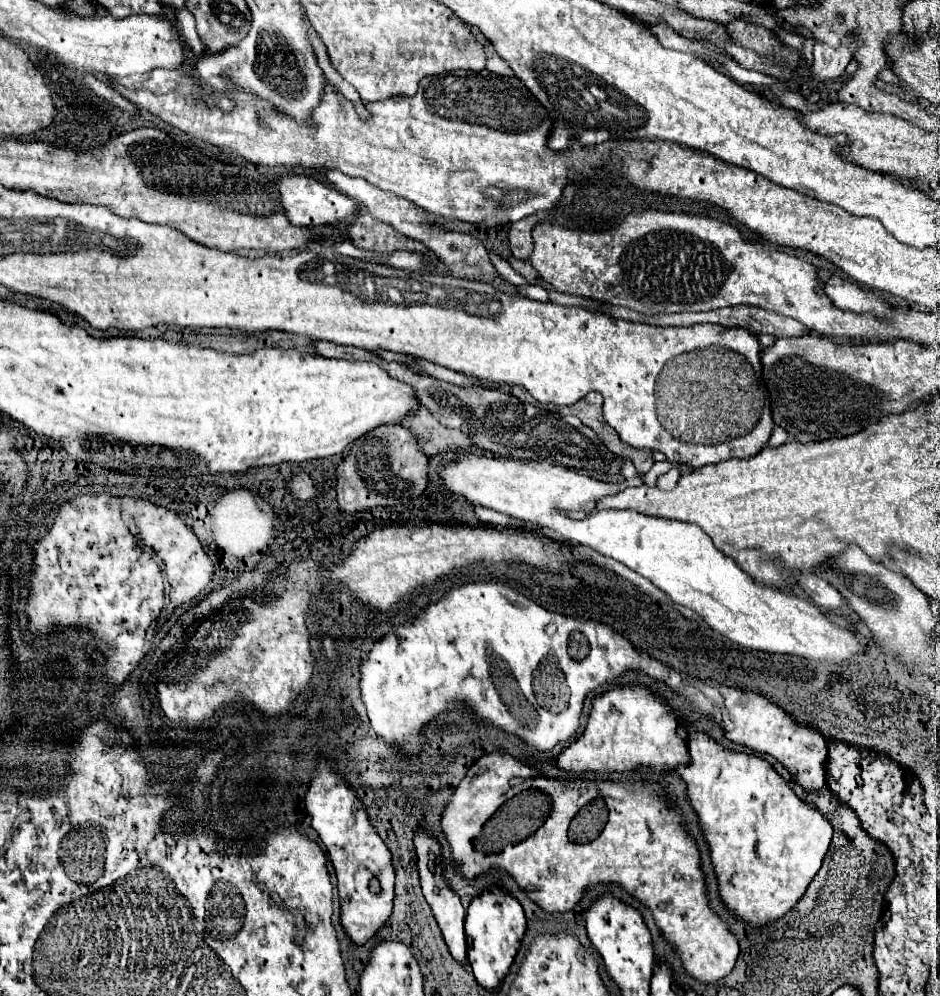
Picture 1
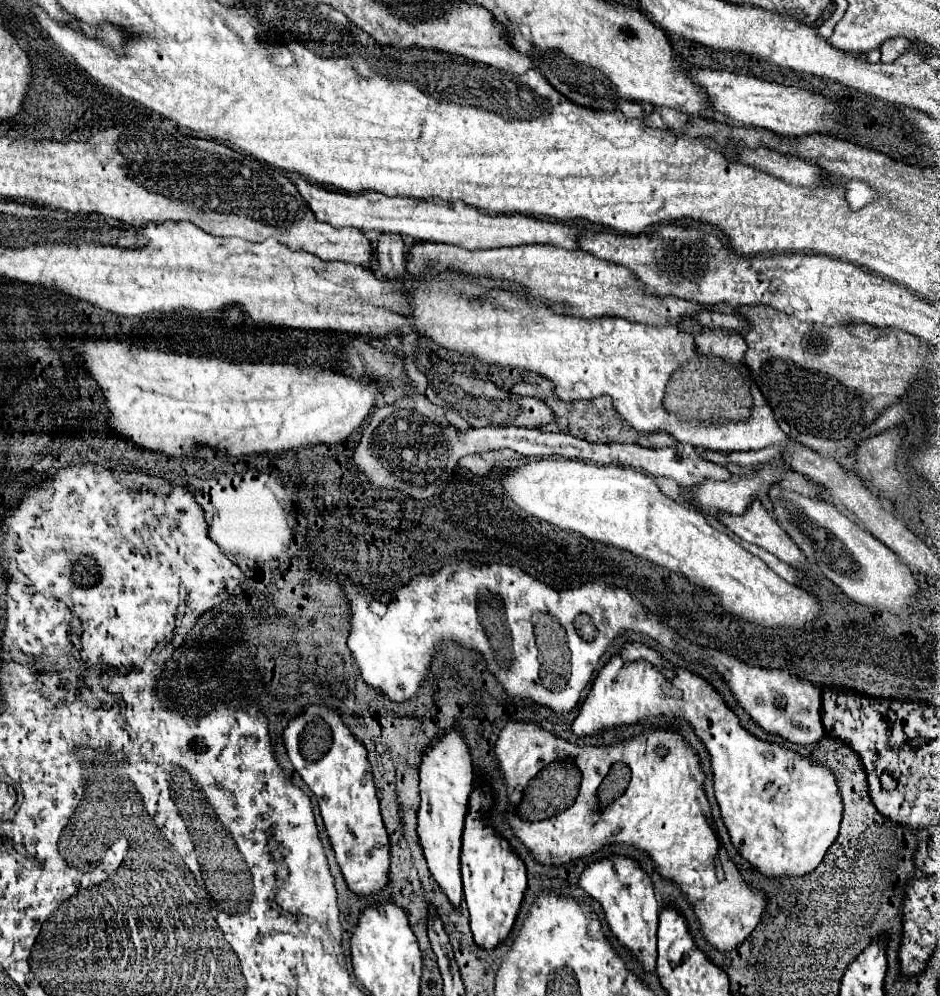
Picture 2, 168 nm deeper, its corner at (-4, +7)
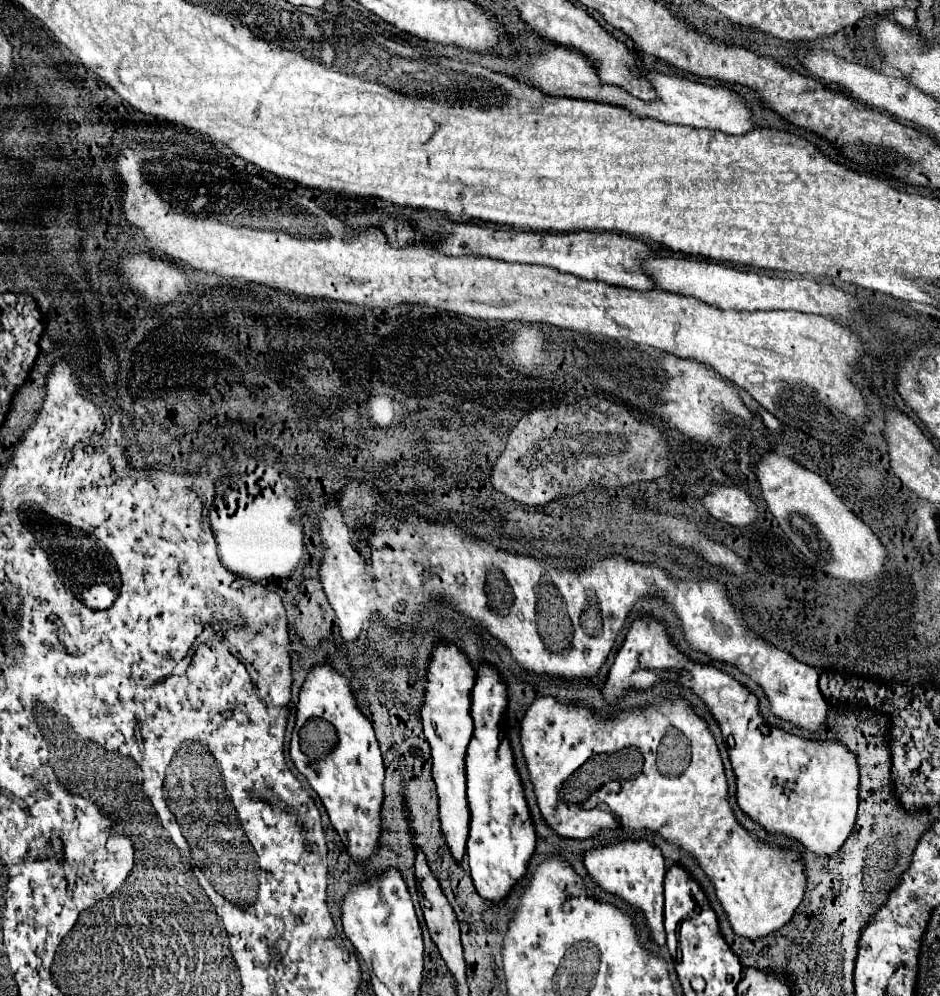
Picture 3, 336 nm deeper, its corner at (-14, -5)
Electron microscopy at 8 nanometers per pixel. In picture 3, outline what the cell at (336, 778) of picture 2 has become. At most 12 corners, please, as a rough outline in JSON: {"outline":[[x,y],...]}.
{"outline":[[315,665],[291,759],[355,861],[379,843],[383,759],[349,679]]}

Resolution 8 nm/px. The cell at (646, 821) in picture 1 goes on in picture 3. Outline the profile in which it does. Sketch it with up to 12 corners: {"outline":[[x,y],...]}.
{"outline":[[673,695],[601,717],[537,697],[543,819],[645,817],[697,857],[737,935],[789,923],[801,853],[729,805],[707,721]]}

